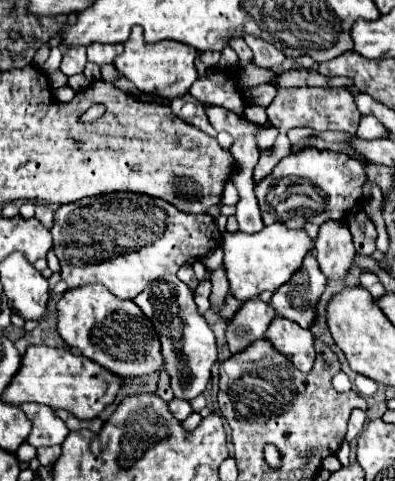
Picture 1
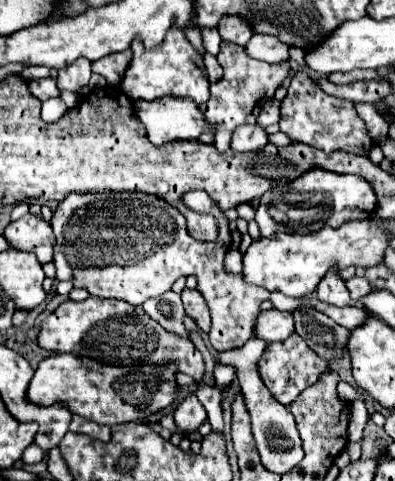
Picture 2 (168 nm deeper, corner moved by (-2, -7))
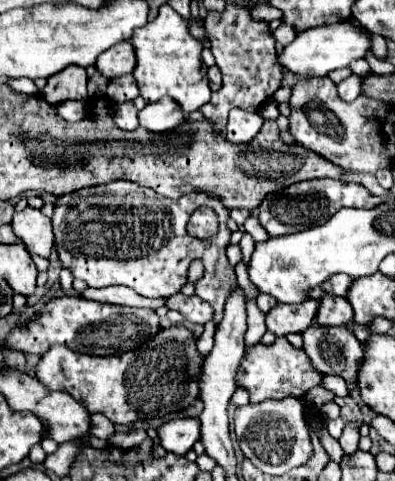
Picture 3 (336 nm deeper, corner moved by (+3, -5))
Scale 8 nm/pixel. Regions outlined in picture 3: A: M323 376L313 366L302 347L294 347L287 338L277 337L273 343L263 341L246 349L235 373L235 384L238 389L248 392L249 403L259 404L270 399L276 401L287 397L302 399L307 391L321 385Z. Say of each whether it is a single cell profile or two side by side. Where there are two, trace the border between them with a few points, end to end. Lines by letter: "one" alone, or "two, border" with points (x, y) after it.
A: one

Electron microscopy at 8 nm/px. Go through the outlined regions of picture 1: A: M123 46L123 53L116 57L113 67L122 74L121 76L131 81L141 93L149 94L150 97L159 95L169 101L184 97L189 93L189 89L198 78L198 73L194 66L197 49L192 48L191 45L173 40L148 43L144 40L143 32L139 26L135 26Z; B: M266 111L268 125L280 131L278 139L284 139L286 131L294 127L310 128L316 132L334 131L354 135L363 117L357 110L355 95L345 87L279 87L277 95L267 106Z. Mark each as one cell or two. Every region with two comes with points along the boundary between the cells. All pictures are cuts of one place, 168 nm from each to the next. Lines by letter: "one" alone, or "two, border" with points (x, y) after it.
A: one
B: one

